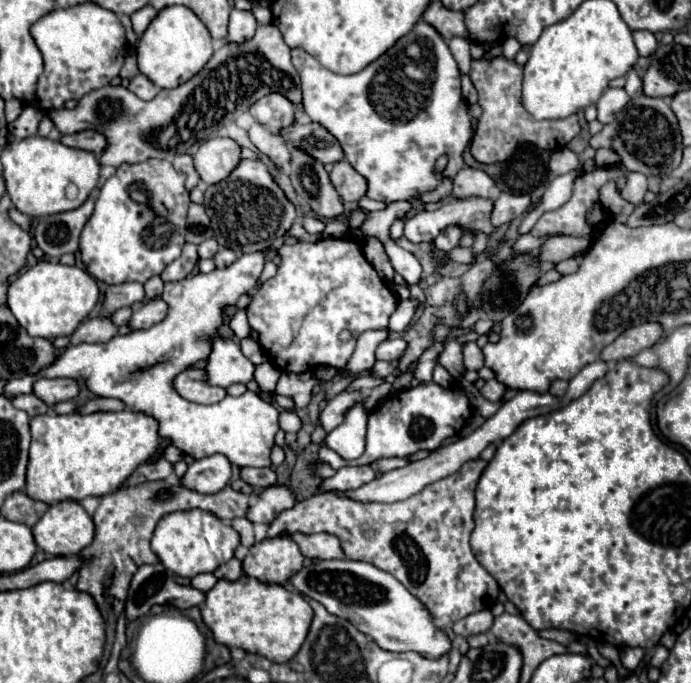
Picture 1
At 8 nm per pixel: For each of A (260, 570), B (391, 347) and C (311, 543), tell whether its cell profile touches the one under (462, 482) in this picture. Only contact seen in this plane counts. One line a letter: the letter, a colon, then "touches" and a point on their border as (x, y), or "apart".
A: touches (278, 535)
B: apart
C: touches (327, 533)

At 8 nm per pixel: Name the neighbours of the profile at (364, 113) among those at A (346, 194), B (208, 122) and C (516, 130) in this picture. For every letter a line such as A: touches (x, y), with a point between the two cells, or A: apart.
A: touches (357, 173)
B: touches (297, 73)
C: touches (472, 136)

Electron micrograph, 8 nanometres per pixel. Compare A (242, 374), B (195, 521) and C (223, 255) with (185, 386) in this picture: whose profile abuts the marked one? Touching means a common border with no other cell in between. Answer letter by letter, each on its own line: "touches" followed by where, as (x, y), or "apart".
A: touches (211, 384)
B: apart
C: apart

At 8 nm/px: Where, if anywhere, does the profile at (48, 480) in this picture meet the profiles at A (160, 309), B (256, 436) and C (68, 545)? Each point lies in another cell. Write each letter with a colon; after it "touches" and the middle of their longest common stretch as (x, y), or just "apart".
A: apart
B: touches (152, 418)
C: touches (63, 500)

